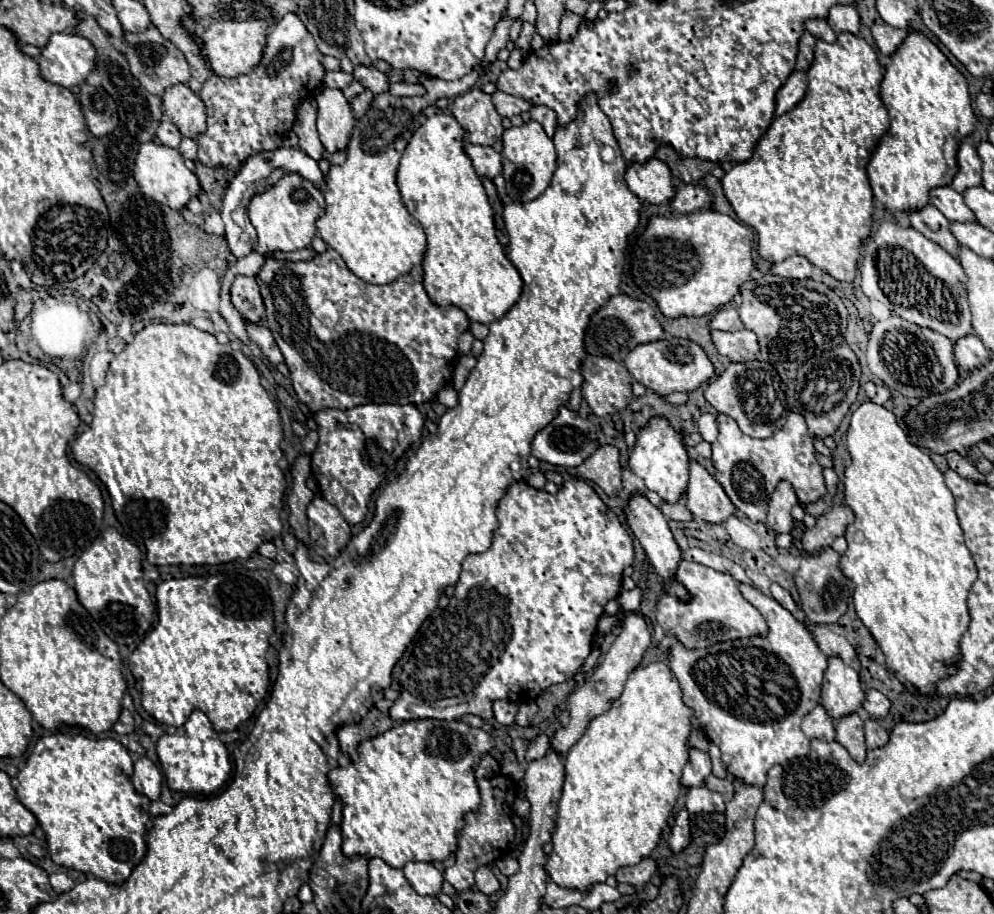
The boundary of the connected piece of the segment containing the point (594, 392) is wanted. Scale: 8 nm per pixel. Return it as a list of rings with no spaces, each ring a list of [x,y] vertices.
[[[585,357],[581,363],[583,399],[599,417],[617,413],[633,399],[631,373],[609,357]]]

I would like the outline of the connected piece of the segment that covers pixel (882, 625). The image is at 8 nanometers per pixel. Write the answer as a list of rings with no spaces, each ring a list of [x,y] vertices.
[[[863,401],[853,413],[851,413],[851,421],[849,421],[849,429],[847,429],[847,449],[849,449],[849,455],[851,455],[851,465],[847,465],[845,469],[845,481],[843,481],[843,501],[845,505],[855,513],[855,521],[851,525],[847,525],[845,529],[845,539],[847,539],[847,551],[841,555],[841,561],[839,561],[839,567],[841,571],[845,573],[845,577],[853,583],[853,605],[855,605],[855,611],[859,615],[859,619],[863,621],[863,625],[871,631],[871,635],[875,637],[877,645],[881,647],[881,651],[885,653],[885,663],[887,663],[887,669],[895,673],[895,677],[903,683],[903,681],[909,681],[913,683],[921,693],[925,695],[931,695],[935,691],[935,683],[953,673],[955,667],[947,667],[945,663],[947,661],[953,661],[959,657],[959,641],[961,641],[961,635],[967,631],[967,625],[969,625],[969,611],[967,611],[967,595],[969,595],[969,589],[973,585],[973,581],[977,579],[977,569],[975,569],[975,561],[973,561],[973,555],[969,553],[969,549],[965,547],[965,541],[963,541],[963,531],[961,531],[961,525],[959,525],[959,519],[957,519],[957,513],[955,513],[955,501],[953,501],[953,495],[951,491],[947,489],[945,481],[943,481],[943,473],[935,467],[933,459],[923,451],[919,449],[917,445],[911,445],[905,429],[899,425],[897,417],[893,411],[889,411],[887,407],[883,405],[877,405],[873,401]]]

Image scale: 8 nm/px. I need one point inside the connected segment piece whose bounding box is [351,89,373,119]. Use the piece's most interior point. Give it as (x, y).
(360, 104)

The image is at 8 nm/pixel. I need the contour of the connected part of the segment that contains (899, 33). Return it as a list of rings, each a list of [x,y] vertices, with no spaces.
[[[875,21],[873,27],[871,27],[871,33],[873,33],[873,39],[875,39],[879,51],[881,51],[883,55],[887,55],[887,57],[889,57],[889,55],[901,45],[901,41],[907,37],[907,31],[905,31],[905,29],[895,29],[895,27],[891,27],[891,25],[883,23],[883,21]]]

